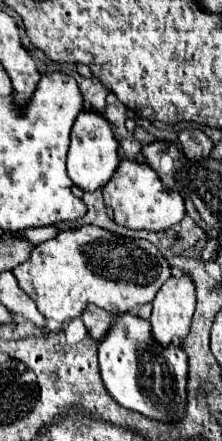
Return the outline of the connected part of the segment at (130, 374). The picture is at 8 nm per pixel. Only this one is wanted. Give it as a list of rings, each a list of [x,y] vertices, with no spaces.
[[[115,315],[113,329],[99,341],[99,369],[109,395],[125,409],[149,419],[177,423],[187,407],[187,355],[181,347],[159,347],[151,339],[151,325],[137,315]]]

